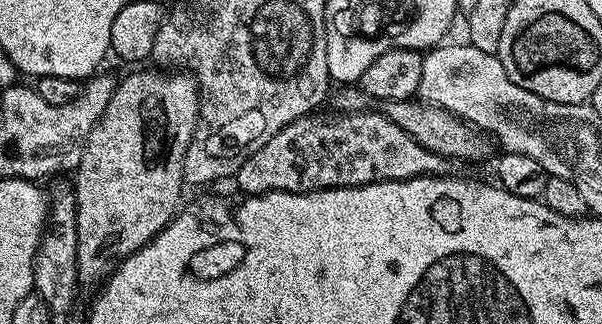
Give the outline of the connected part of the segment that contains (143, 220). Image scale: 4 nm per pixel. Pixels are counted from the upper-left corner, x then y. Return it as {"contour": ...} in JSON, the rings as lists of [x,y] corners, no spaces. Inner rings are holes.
{"contour":[[[154,71],[158,73],[130,73],[123,81],[119,80],[114,87],[112,99],[108,99],[108,107],[104,107],[104,115],[100,115],[98,122],[92,127],[88,139],[84,143],[84,151],[80,155],[80,163],[73,174],[72,188],[76,203],[76,263],[78,264],[79,286],[94,285],[98,287],[106,278],[118,268],[126,257],[131,257],[136,251],[143,249],[161,229],[173,219],[178,212],[182,201],[184,182],[184,159],[188,147],[194,138],[194,128],[198,126],[198,85],[193,76],[186,71]]]}

